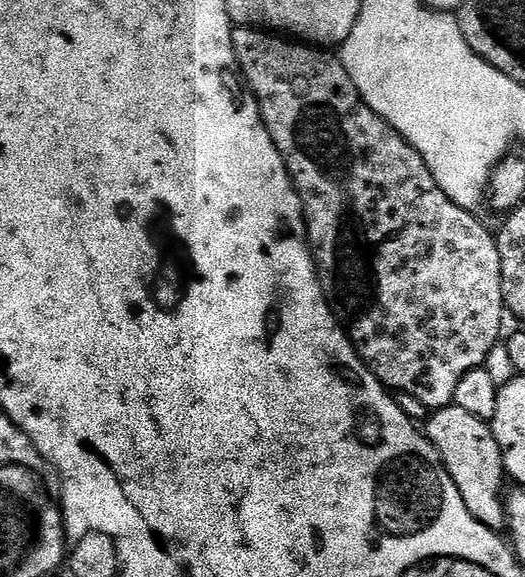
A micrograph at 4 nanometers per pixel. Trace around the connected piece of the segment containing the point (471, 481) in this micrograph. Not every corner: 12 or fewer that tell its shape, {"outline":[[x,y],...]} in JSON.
{"outline":[[429,413],[424,435],[468,514],[506,528],[508,484],[487,421]]}

